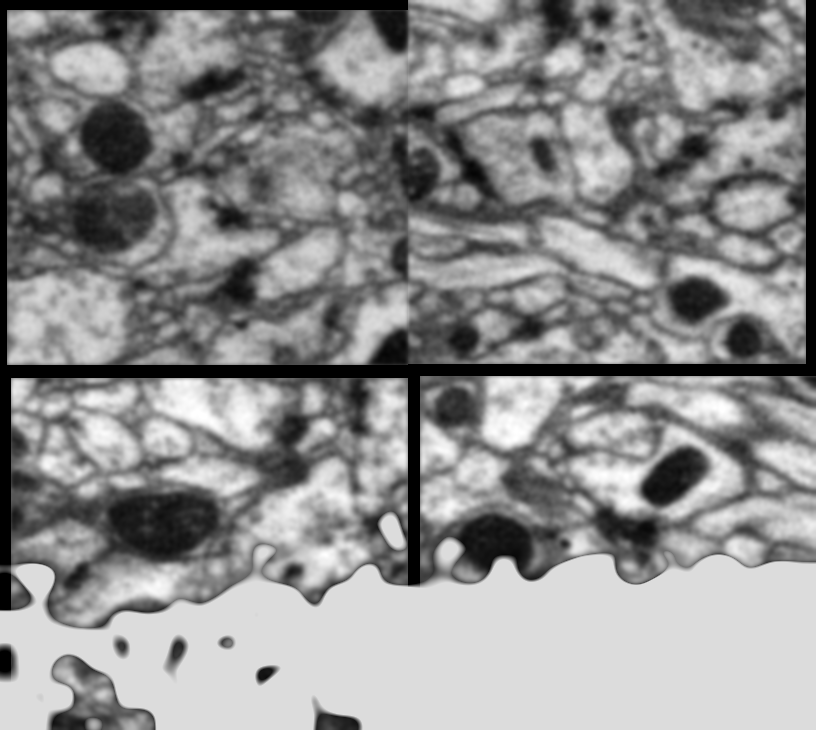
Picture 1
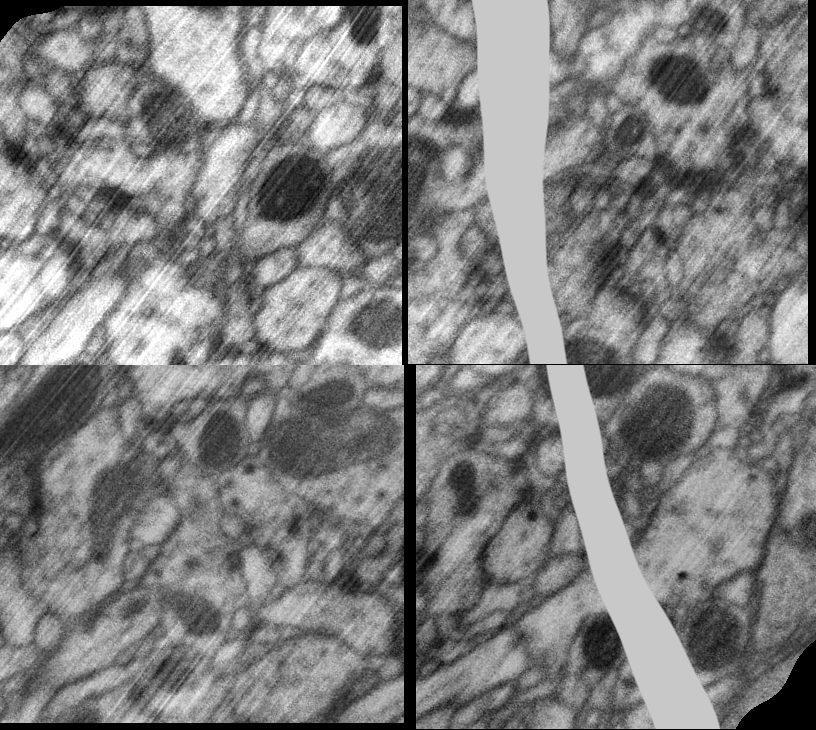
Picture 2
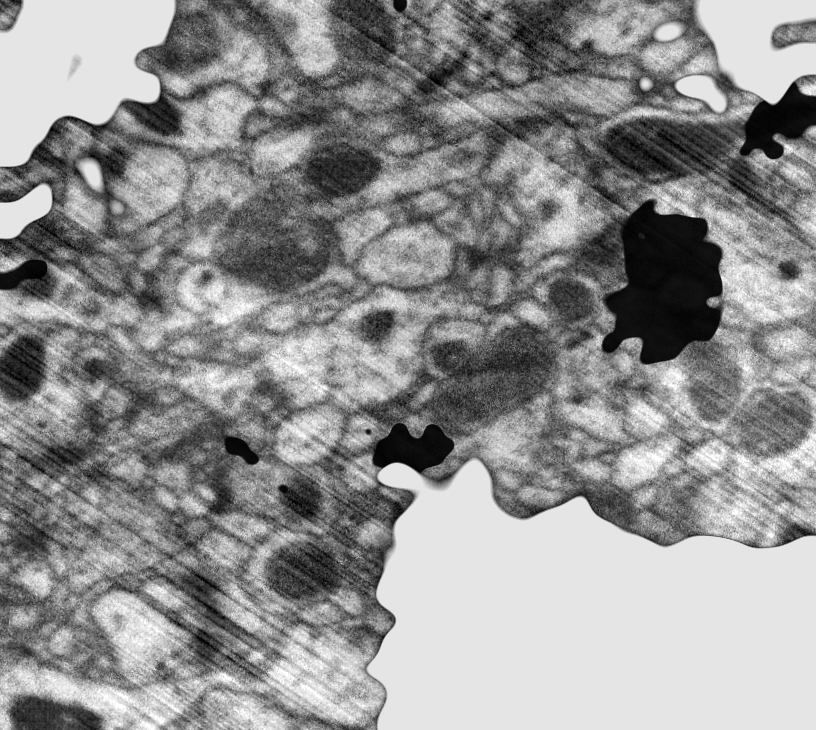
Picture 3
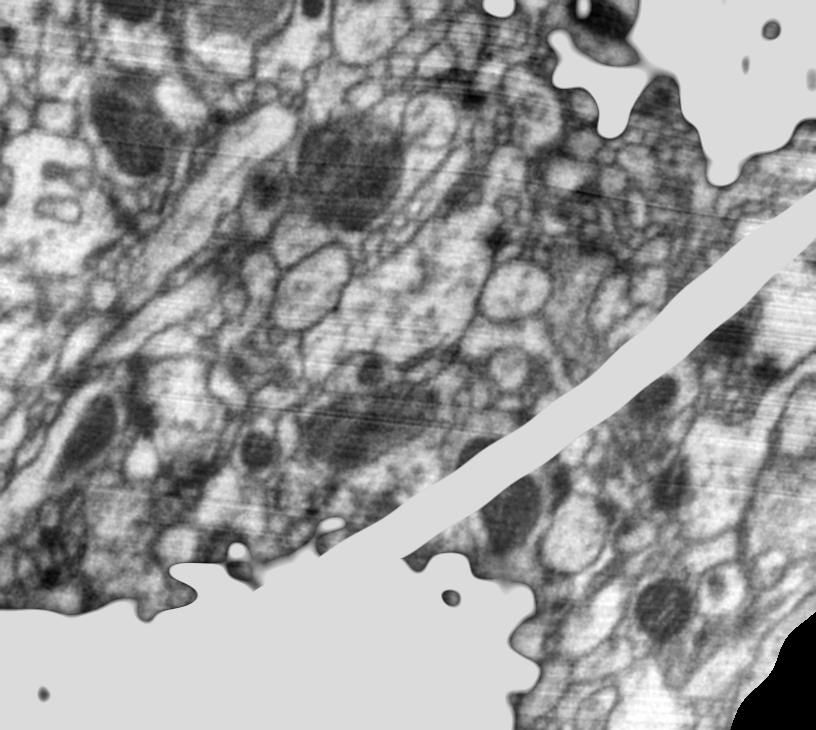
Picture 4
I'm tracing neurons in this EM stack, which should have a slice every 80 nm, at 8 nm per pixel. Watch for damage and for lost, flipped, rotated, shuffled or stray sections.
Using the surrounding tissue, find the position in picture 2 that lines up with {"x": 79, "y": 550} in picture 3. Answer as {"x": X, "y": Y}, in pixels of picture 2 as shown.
{"x": 770, "y": 243}

